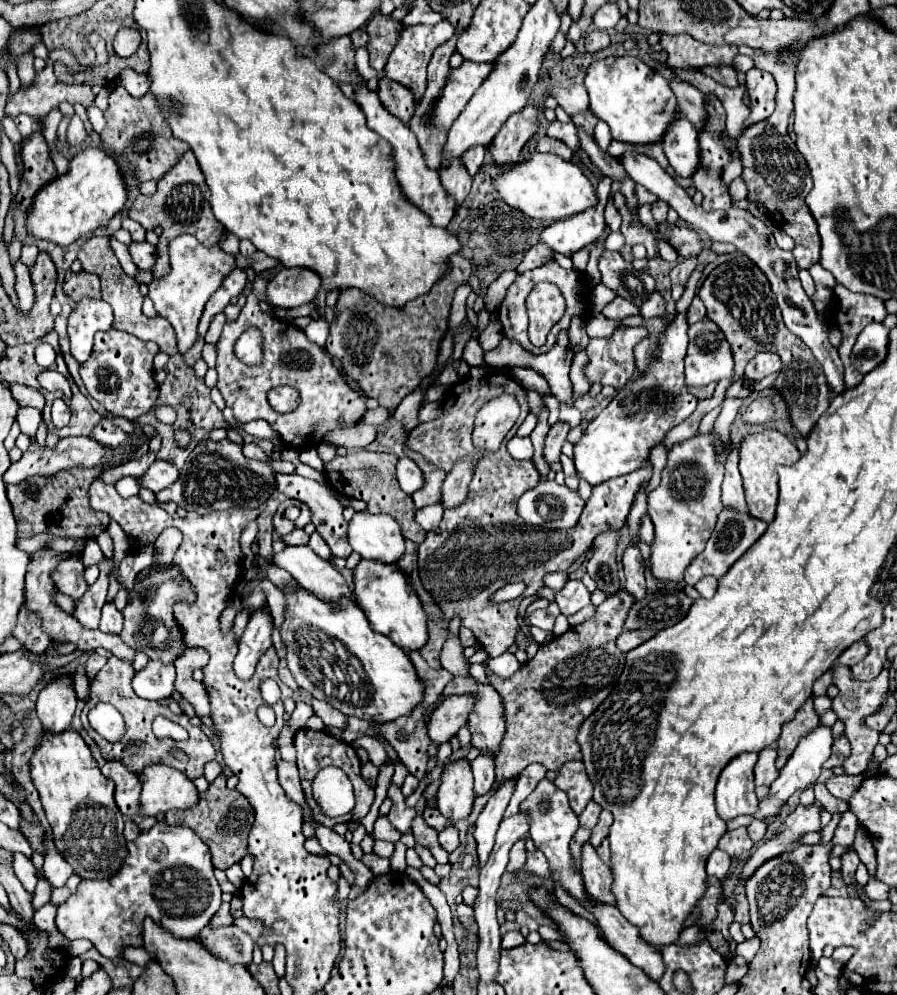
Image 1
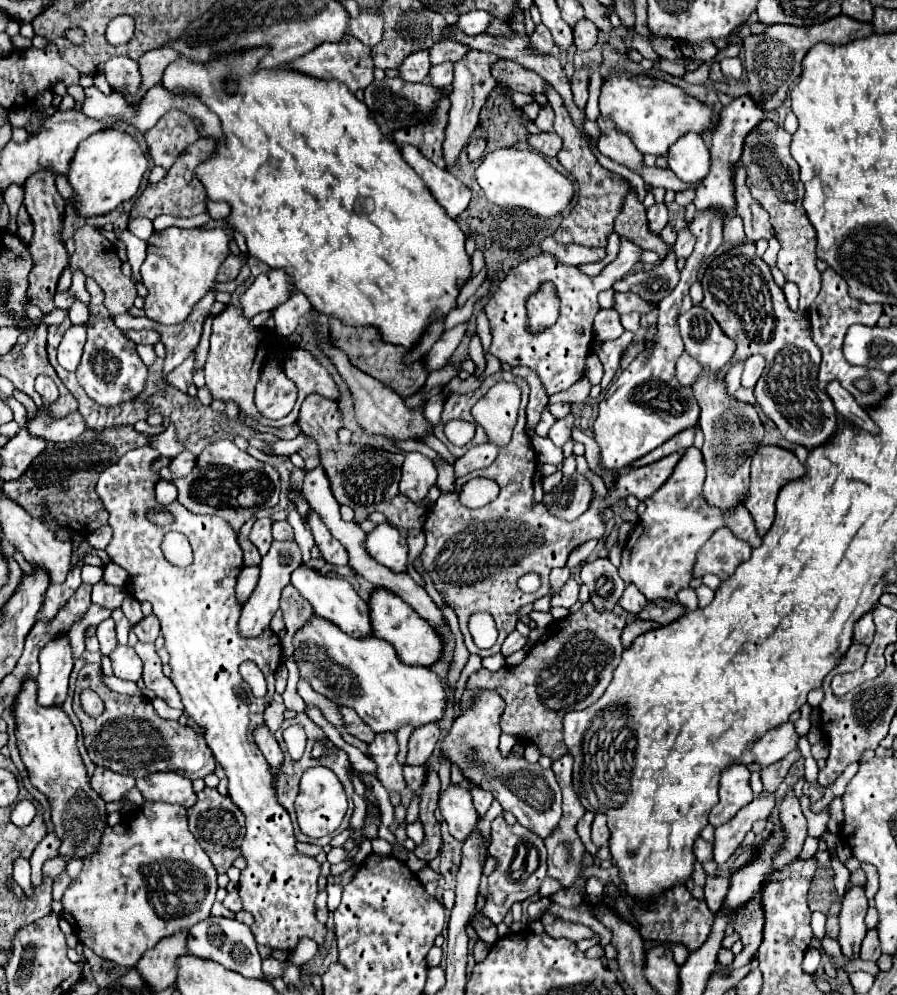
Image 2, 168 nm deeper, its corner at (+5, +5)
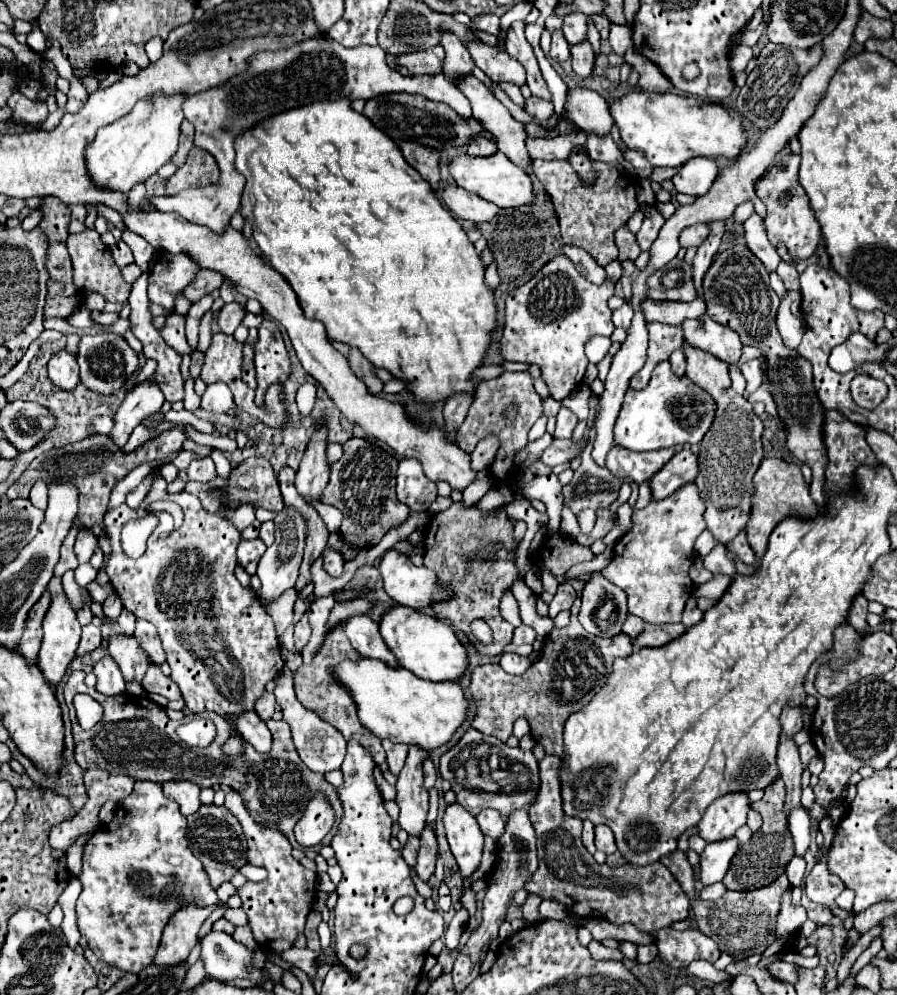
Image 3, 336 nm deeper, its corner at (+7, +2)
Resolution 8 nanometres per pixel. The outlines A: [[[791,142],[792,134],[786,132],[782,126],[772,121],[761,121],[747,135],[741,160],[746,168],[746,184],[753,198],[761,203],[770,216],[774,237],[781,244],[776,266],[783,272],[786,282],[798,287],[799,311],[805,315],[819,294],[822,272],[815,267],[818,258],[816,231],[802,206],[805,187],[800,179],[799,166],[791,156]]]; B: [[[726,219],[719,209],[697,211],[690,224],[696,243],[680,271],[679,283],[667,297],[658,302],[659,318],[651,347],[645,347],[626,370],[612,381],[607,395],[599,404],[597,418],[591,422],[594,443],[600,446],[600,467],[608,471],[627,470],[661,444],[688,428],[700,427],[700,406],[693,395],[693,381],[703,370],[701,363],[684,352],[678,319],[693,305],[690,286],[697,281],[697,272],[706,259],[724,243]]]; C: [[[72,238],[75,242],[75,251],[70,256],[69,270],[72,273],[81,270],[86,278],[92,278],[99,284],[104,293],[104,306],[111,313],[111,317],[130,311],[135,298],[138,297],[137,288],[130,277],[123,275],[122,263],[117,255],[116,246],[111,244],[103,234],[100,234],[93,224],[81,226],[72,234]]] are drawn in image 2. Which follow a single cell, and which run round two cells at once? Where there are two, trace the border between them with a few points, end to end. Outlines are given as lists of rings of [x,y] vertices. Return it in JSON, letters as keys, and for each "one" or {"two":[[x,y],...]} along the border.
{"A":"one","B":{"two":[[683,351],[676,359],[674,365],[675,377],[682,385],[690,387]]},"C":"one"}

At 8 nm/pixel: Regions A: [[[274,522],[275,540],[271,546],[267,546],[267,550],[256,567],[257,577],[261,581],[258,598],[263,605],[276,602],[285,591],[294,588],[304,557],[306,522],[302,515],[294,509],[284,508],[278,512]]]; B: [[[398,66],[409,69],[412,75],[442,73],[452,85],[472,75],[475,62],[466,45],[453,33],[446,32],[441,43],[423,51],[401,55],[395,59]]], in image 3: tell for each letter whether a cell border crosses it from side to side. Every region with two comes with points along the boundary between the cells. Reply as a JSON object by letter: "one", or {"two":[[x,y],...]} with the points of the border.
{"A":"one","B":{"two":[[440,43],[444,50],[442,72]]}}

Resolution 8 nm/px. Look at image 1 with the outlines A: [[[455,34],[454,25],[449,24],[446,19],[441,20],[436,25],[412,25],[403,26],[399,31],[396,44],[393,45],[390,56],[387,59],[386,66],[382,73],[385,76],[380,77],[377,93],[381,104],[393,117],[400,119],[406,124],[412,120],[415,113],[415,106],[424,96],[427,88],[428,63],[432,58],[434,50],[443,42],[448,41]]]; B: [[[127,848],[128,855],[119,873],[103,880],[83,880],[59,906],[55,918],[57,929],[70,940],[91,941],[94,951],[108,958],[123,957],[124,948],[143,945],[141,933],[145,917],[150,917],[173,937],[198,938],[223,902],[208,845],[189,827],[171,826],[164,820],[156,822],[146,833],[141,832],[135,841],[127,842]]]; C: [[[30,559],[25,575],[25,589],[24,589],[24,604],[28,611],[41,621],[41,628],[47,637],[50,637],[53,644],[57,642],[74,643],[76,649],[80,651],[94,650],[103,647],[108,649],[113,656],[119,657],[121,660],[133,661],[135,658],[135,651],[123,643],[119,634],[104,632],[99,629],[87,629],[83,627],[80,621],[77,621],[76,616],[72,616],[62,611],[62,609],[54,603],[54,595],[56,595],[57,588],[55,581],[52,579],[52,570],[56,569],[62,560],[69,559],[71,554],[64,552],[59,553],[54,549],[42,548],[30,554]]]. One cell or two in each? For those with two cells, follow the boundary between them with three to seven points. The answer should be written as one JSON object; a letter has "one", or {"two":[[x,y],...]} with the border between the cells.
{"A":{"two":[[384,76],[396,80],[406,87],[417,101]]},"B":"one","C":"one"}

